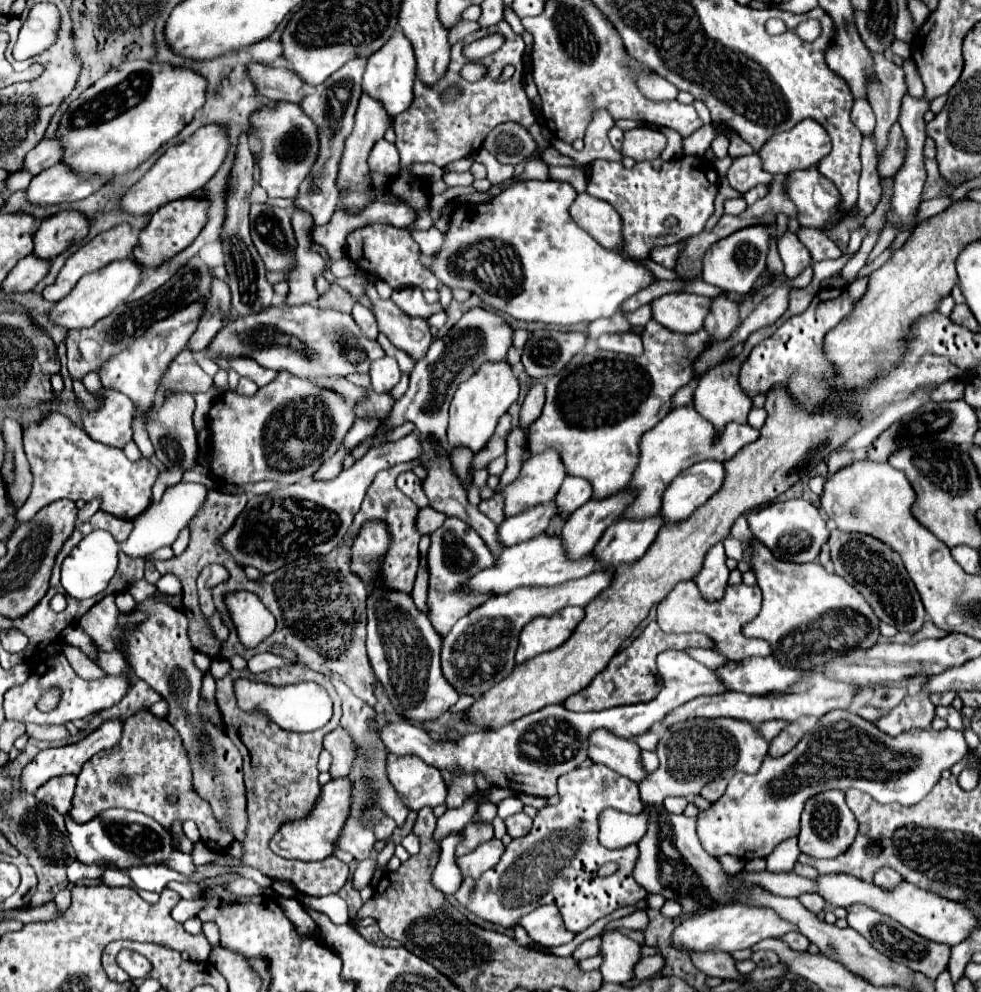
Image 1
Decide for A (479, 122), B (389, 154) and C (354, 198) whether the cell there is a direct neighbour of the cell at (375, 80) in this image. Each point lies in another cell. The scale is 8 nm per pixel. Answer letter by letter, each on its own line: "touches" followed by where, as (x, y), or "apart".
A: touches (412, 100)
B: apart
C: touches (378, 101)

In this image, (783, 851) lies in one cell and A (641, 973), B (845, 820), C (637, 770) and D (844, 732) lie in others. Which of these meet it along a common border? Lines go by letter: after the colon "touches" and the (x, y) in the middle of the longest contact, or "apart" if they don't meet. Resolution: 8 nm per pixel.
A: apart
B: touches (798, 845)
C: apart
D: touches (779, 843)

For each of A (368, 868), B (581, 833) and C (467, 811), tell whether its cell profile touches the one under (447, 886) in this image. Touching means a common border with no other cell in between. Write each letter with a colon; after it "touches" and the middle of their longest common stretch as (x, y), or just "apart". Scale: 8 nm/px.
A: apart
B: touches (458, 888)
C: touches (448, 834)

